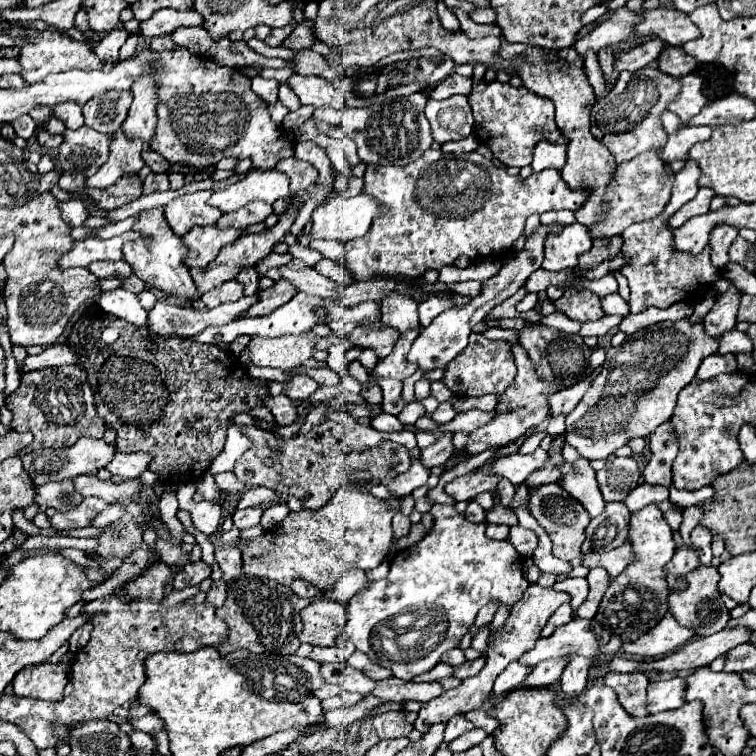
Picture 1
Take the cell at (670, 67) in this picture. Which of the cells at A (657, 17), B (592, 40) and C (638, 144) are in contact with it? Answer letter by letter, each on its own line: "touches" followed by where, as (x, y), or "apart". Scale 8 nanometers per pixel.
A: touches (673, 45)
B: apart
C: touches (665, 73)

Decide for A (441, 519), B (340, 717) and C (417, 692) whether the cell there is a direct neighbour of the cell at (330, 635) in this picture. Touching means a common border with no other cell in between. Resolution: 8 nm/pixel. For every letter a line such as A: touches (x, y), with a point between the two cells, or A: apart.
A: touches (346, 620)
B: apart
C: apart

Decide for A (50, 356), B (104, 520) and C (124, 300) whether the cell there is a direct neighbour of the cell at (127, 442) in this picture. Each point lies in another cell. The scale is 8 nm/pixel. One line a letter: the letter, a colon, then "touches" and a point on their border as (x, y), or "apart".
A: touches (72, 349)
B: apart
C: touches (118, 318)

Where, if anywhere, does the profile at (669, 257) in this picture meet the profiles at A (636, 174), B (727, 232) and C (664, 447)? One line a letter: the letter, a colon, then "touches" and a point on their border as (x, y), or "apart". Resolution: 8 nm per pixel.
A: touches (659, 213)
B: touches (711, 257)
C: apart

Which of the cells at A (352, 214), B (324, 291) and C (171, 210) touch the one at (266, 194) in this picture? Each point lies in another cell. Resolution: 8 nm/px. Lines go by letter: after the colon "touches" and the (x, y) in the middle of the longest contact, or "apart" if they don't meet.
A: apart
B: apart
C: touches (213, 205)

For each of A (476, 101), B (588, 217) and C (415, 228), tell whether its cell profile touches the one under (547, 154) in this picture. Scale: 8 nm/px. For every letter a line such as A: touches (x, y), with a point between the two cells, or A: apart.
A: touches (548, 141)
B: touches (565, 157)
C: touches (547, 168)

